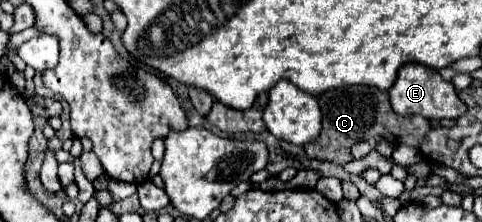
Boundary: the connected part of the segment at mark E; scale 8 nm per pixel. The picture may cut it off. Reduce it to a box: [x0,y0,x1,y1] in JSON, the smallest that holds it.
[388,63,466,119]

